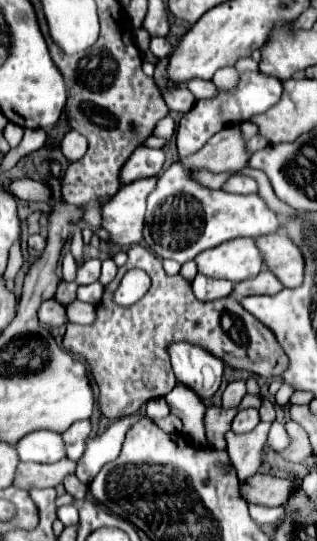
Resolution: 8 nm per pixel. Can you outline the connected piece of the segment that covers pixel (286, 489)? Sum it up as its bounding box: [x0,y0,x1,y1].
[241,474,297,506]

